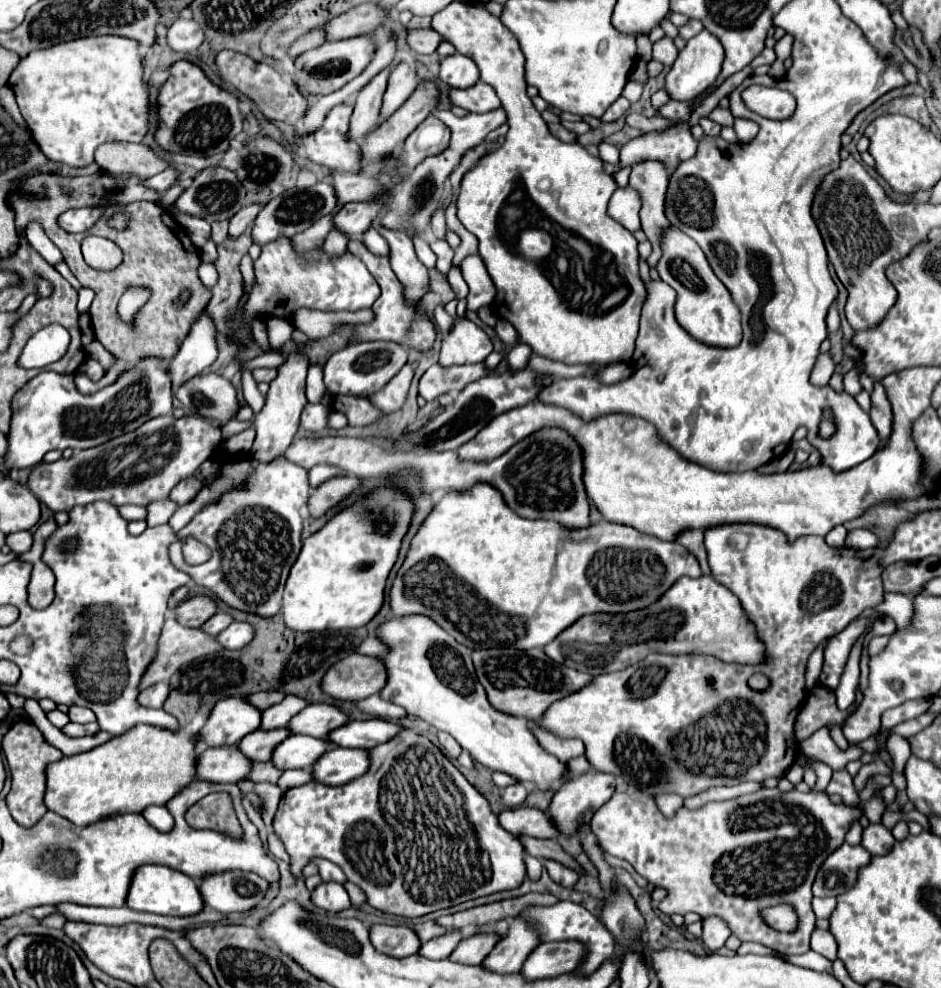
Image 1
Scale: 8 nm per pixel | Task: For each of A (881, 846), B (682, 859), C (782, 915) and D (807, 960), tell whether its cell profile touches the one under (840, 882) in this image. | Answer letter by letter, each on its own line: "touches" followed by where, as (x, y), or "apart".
A: touches (866, 849)
B: touches (820, 867)
C: apart
D: apart

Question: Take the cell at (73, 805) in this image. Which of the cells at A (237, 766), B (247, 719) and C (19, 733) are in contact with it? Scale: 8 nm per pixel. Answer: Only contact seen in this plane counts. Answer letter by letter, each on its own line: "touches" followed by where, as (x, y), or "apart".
A: touches (195, 765)
B: touches (196, 739)
C: touches (45, 782)

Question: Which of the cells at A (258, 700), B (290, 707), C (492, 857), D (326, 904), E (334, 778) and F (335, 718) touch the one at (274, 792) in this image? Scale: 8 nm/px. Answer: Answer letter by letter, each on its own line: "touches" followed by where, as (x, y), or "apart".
A: apart
B: apart
C: touches (276, 810)
D: apart
E: apart
F: apart

